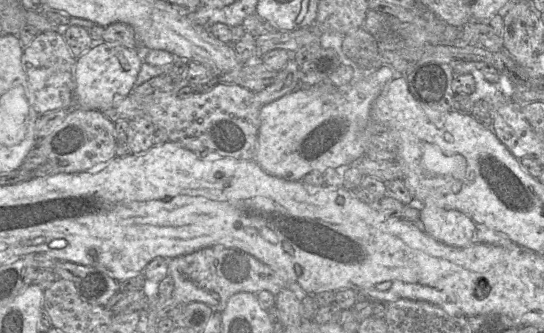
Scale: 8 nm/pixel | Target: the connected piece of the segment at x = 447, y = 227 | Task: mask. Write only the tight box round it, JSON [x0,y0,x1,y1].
[420,205,476,248]

